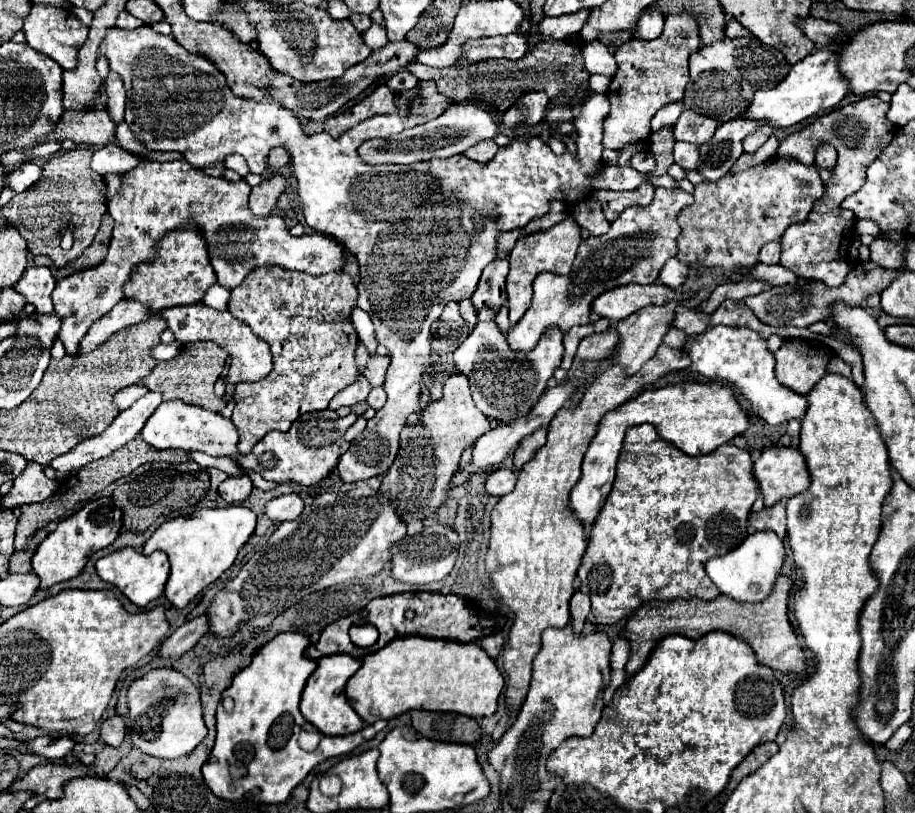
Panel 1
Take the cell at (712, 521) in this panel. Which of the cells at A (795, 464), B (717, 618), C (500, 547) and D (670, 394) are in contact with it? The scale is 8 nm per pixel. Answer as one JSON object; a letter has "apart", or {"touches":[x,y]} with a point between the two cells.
{"A":{"touches":[755,477]},"B":{"touches":[674,598]},"C":{"touches":[583,553]},"D":{"touches":[663,439]}}

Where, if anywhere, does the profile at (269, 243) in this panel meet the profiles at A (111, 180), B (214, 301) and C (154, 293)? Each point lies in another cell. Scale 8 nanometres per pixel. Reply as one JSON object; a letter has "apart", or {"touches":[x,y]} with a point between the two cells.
{"A":{"touches":[119,188]},"B":{"touches":[224,285]},"C":{"touches":[161,238]}}

